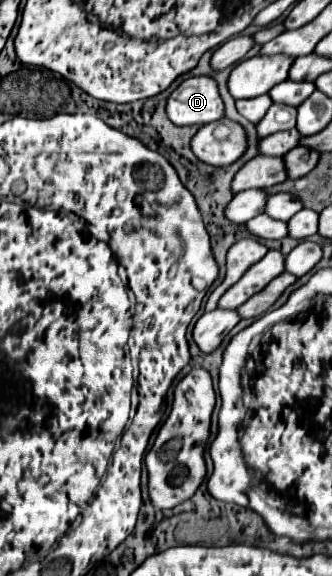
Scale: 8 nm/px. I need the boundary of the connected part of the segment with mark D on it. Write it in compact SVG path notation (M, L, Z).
M187 77L167 99L167 117L175 125L205 125L223 117L223 101L213 77Z

